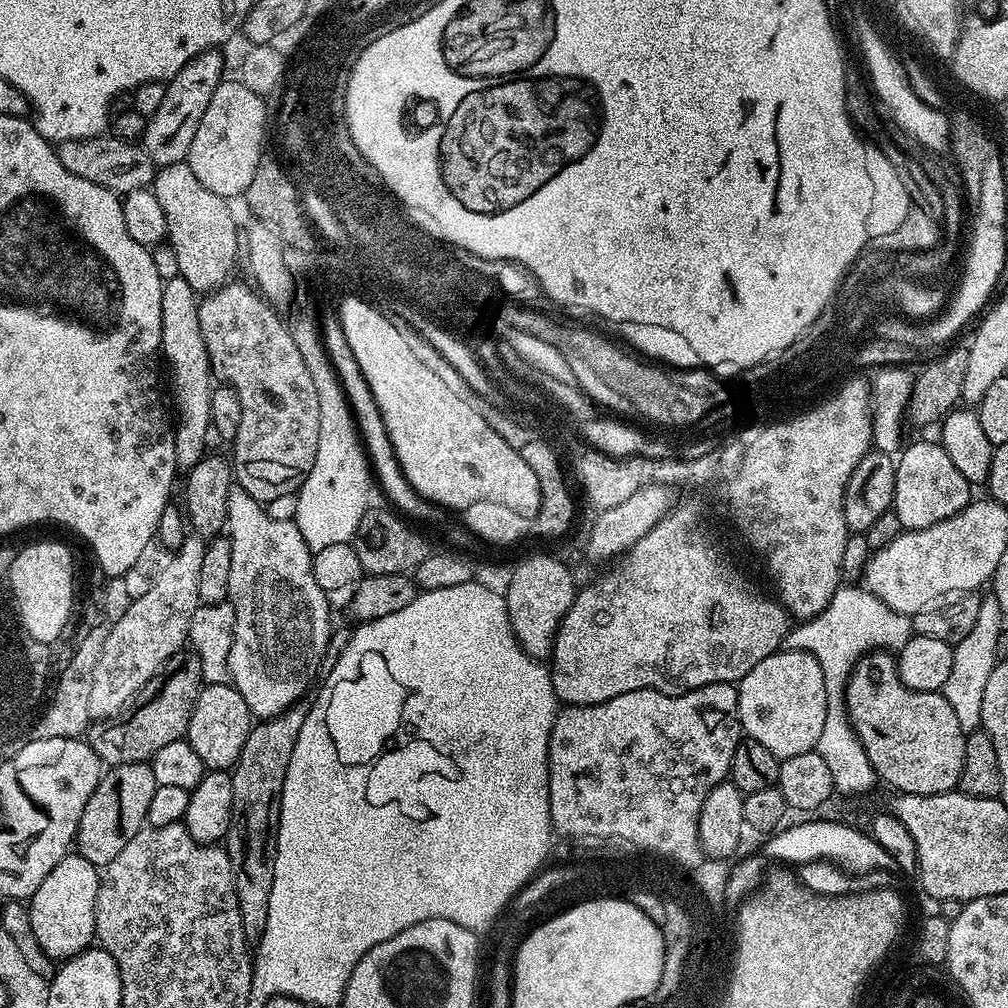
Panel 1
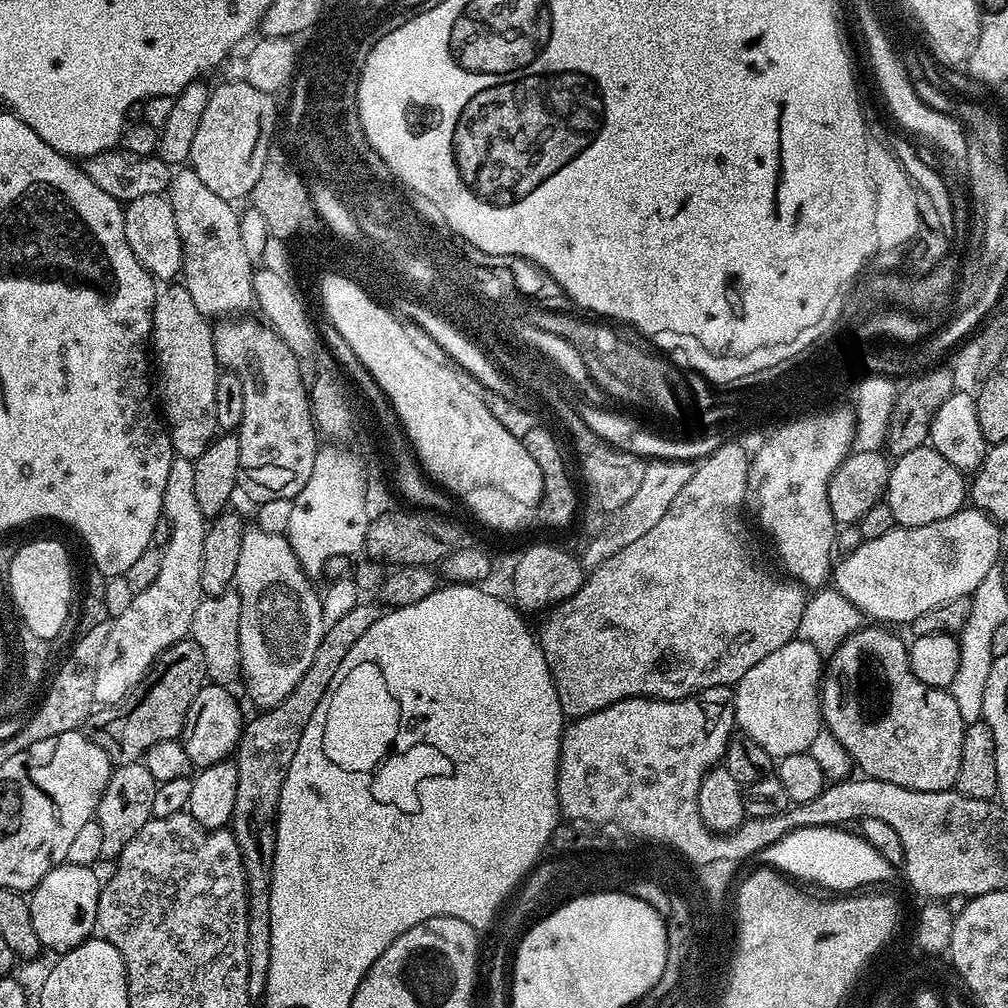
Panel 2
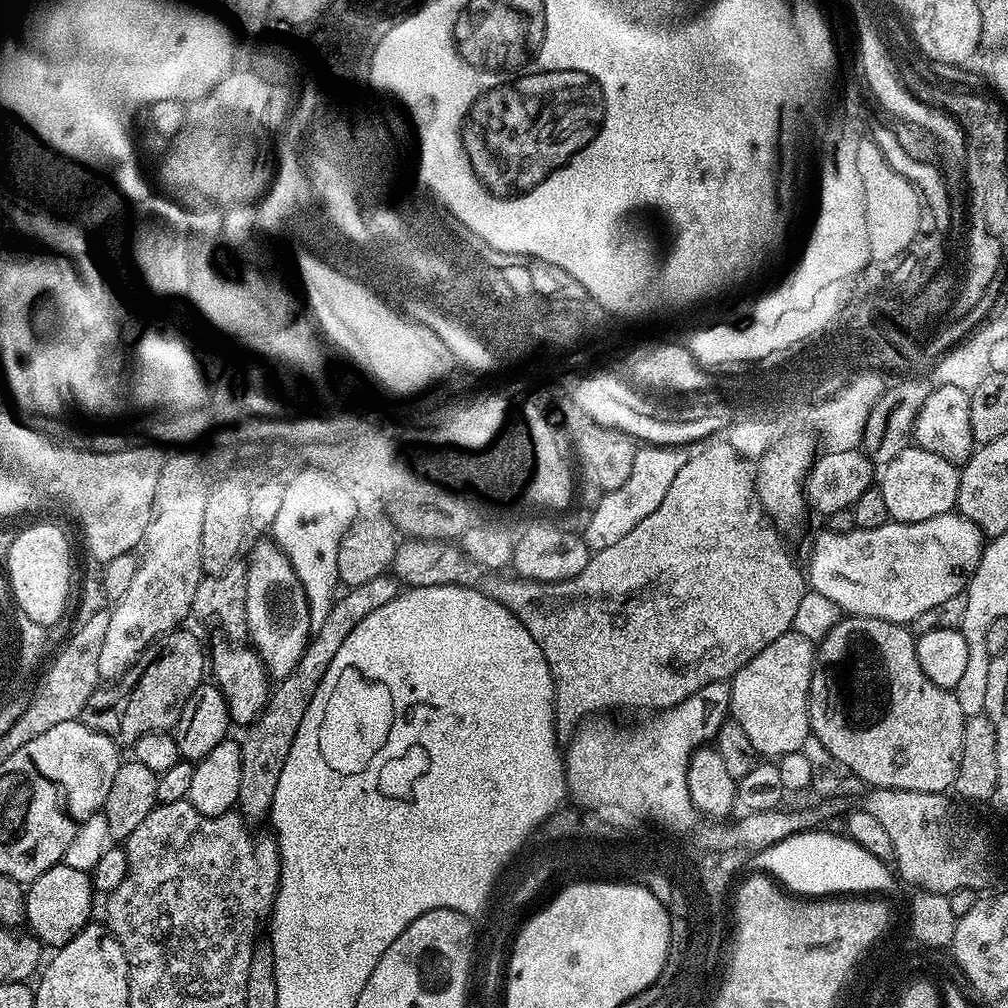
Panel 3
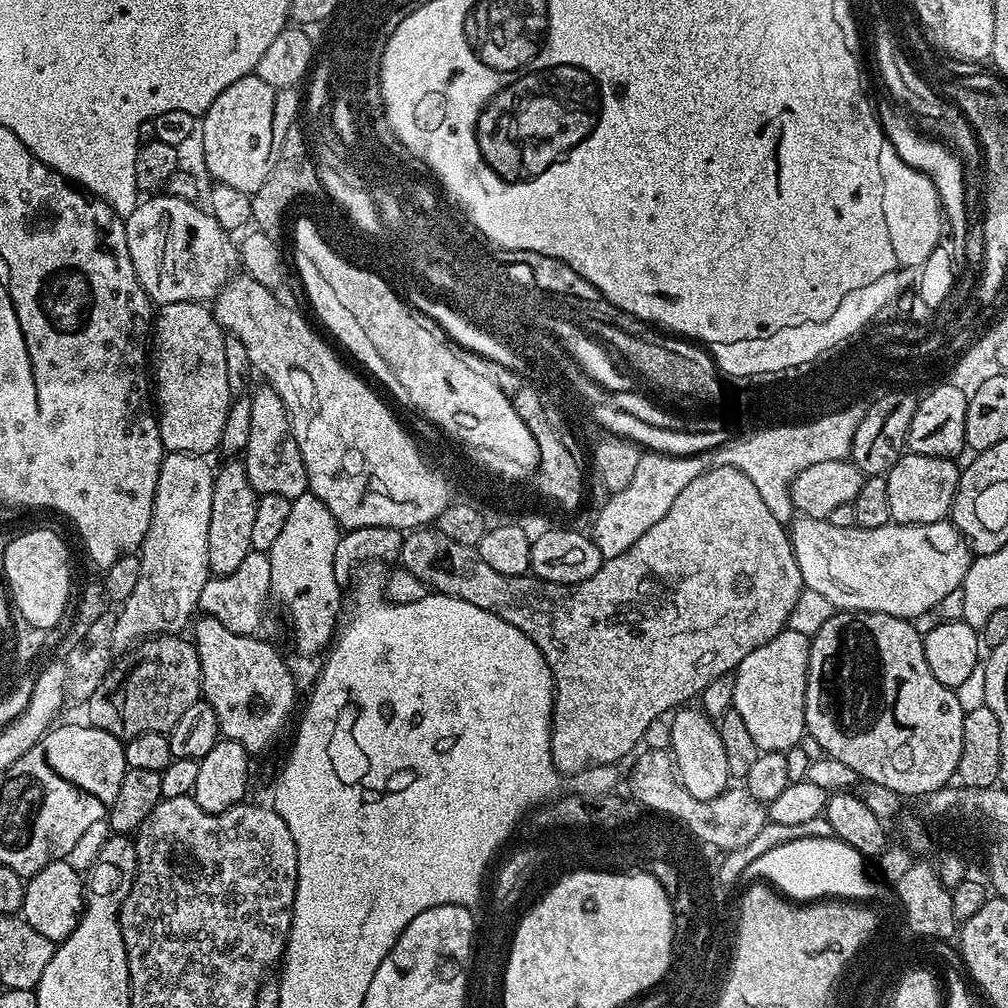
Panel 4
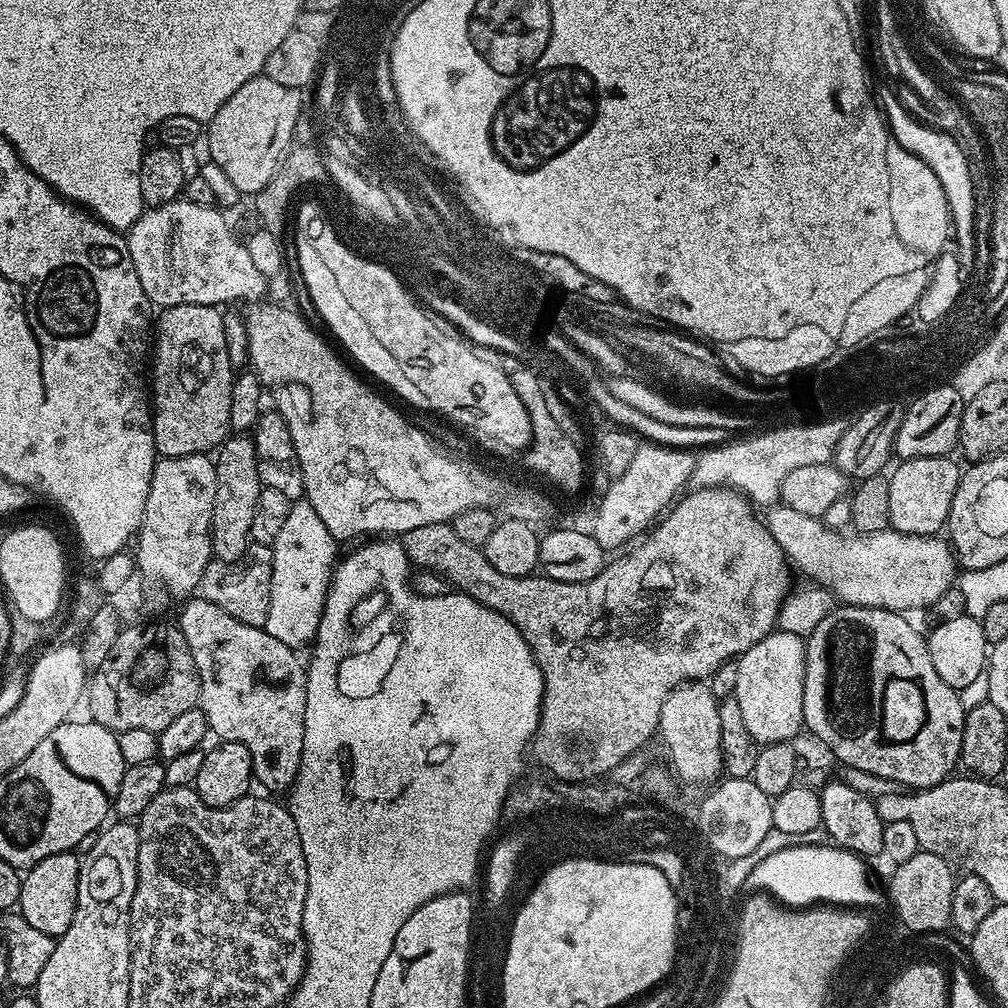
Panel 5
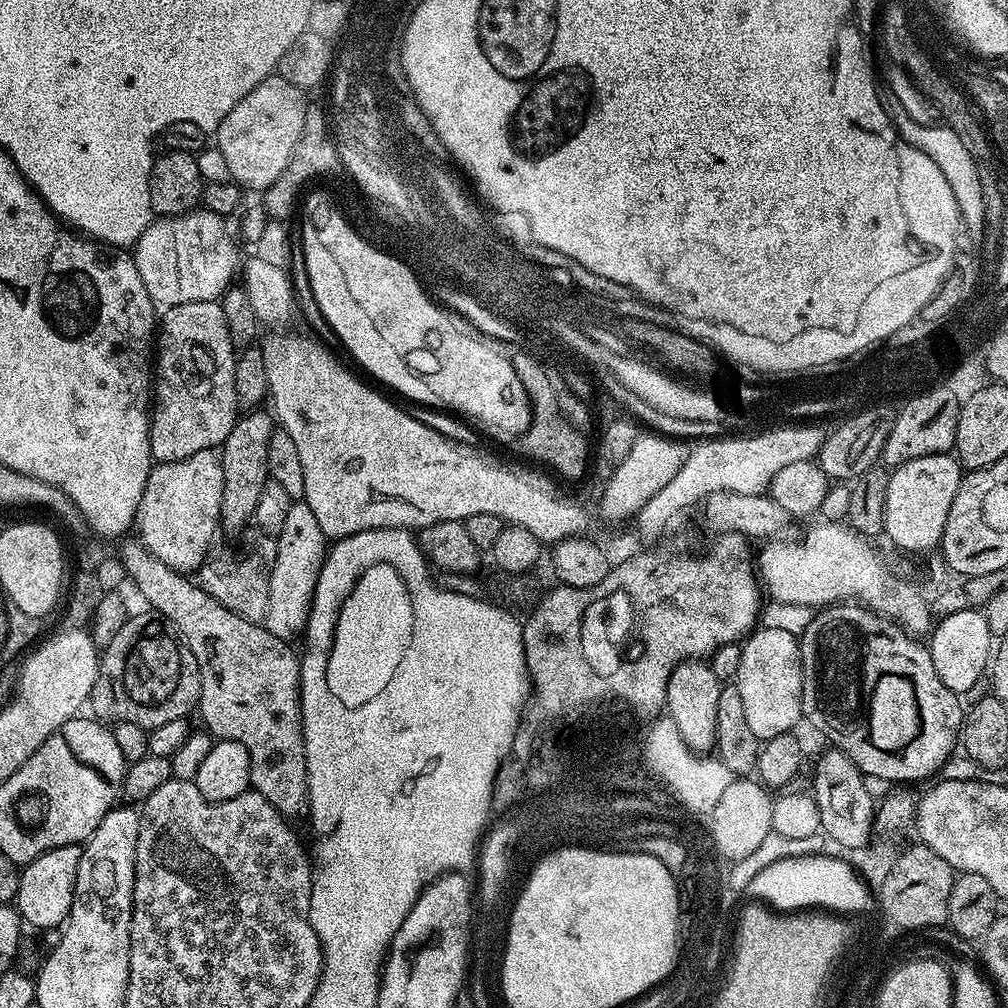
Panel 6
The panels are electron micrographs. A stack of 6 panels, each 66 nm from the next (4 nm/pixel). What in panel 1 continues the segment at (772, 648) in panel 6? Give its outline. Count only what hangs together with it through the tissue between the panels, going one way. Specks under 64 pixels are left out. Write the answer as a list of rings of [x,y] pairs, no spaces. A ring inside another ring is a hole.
[[[783,650],[762,658],[738,682],[738,710],[743,735],[762,742],[780,761],[813,751],[826,723],[826,682],[818,658],[809,652]]]

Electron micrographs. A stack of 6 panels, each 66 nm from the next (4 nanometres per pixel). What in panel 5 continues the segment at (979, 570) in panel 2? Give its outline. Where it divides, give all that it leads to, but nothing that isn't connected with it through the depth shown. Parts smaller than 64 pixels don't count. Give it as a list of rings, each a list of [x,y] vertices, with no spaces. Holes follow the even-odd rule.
[[[773,506],[767,509],[766,523],[770,534],[774,538],[774,542],[778,542],[778,546],[788,557],[793,565],[796,564],[809,576],[809,581],[815,582],[817,585],[823,586],[832,593],[837,601],[843,602],[848,606],[859,606],[861,608],[888,608],[892,612],[902,612],[905,614],[911,613],[911,608],[924,608],[924,610],[931,609],[932,604],[938,599],[942,598],[942,594],[946,594],[948,588],[953,587],[954,581],[958,576],[958,565],[956,558],[952,554],[952,545],[947,539],[941,538],[939,535],[934,536],[919,536],[918,534],[906,534],[905,532],[898,532],[895,530],[887,530],[880,533],[866,533],[864,535],[851,534],[852,536],[844,536],[843,531],[828,528],[824,525],[823,519],[818,516],[811,516],[810,514],[798,514],[798,510],[790,510],[783,506]]]

